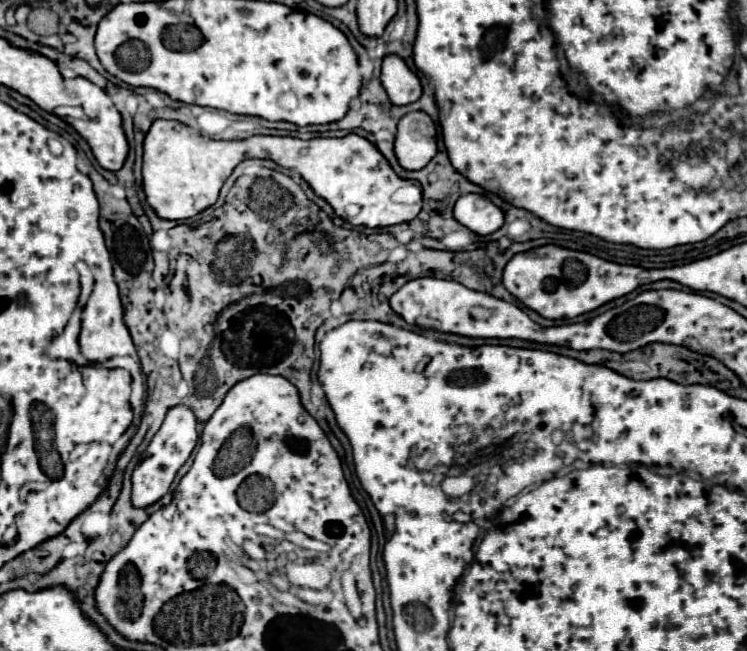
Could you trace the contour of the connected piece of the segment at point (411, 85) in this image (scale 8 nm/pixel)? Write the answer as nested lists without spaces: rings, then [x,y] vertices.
[[[385,56],[381,68],[381,84],[395,106],[411,104],[421,96],[421,82],[399,56]]]

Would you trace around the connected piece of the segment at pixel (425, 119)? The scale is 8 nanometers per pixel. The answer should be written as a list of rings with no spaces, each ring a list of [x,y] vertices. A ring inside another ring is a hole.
[[[409,112],[397,124],[395,156],[401,168],[425,168],[437,152],[435,124],[425,112]]]

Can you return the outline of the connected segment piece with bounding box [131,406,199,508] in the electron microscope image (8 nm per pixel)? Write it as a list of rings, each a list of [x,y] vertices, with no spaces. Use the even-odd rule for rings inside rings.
[[[173,406],[167,412],[167,418],[165,418],[163,426],[159,428],[159,432],[153,436],[153,440],[141,454],[141,462],[137,464],[137,468],[131,474],[131,484],[133,484],[131,504],[133,504],[133,508],[147,508],[147,506],[155,504],[157,500],[161,500],[169,492],[169,486],[171,486],[177,470],[191,456],[191,452],[197,444],[197,438],[199,438],[197,422],[195,422],[193,412],[187,406]]]

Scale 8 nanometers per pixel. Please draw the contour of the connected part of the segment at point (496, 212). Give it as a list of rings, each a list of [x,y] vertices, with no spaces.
[[[467,194],[455,202],[455,220],[479,236],[493,234],[503,226],[503,212],[481,194]]]

